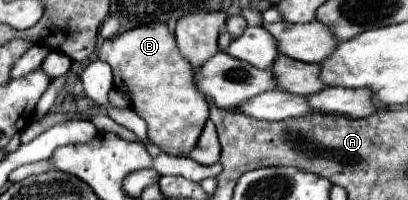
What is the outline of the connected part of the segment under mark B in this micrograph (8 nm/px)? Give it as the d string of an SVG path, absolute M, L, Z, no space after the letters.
M150 22L104 40L98 58L110 64L114 88L130 98L132 110L148 124L148 138L160 146L162 152L180 156L194 148L208 120L210 104L204 94L194 88L190 62L178 52L174 34L166 22Z

